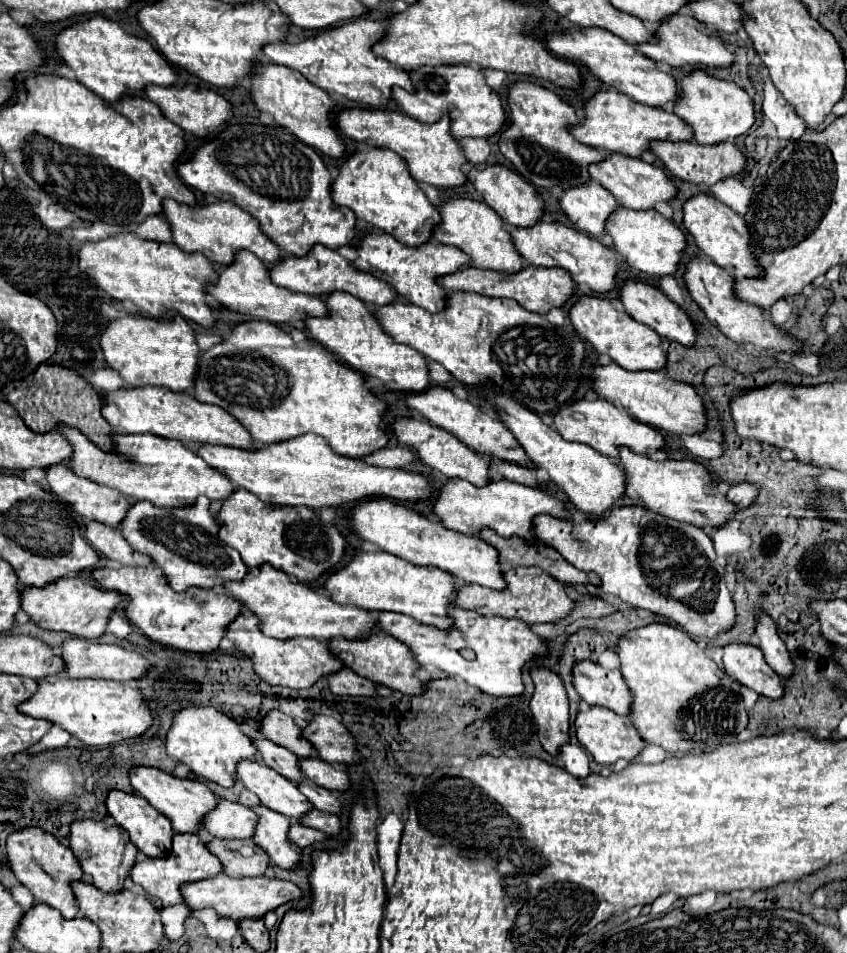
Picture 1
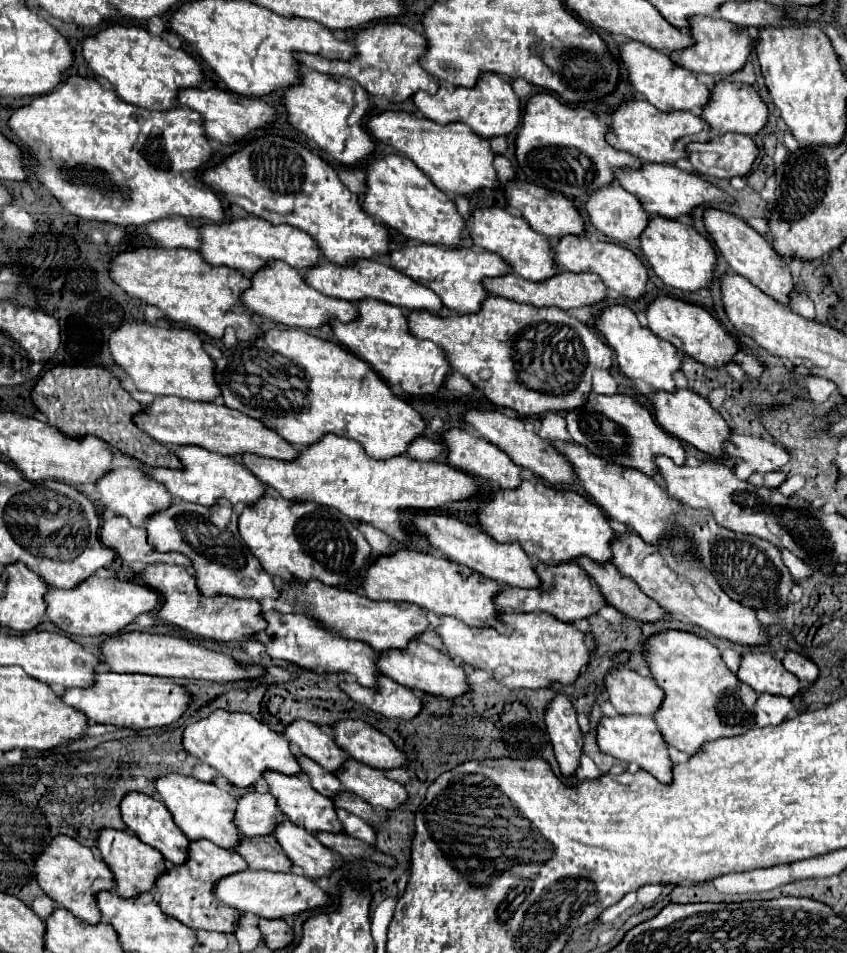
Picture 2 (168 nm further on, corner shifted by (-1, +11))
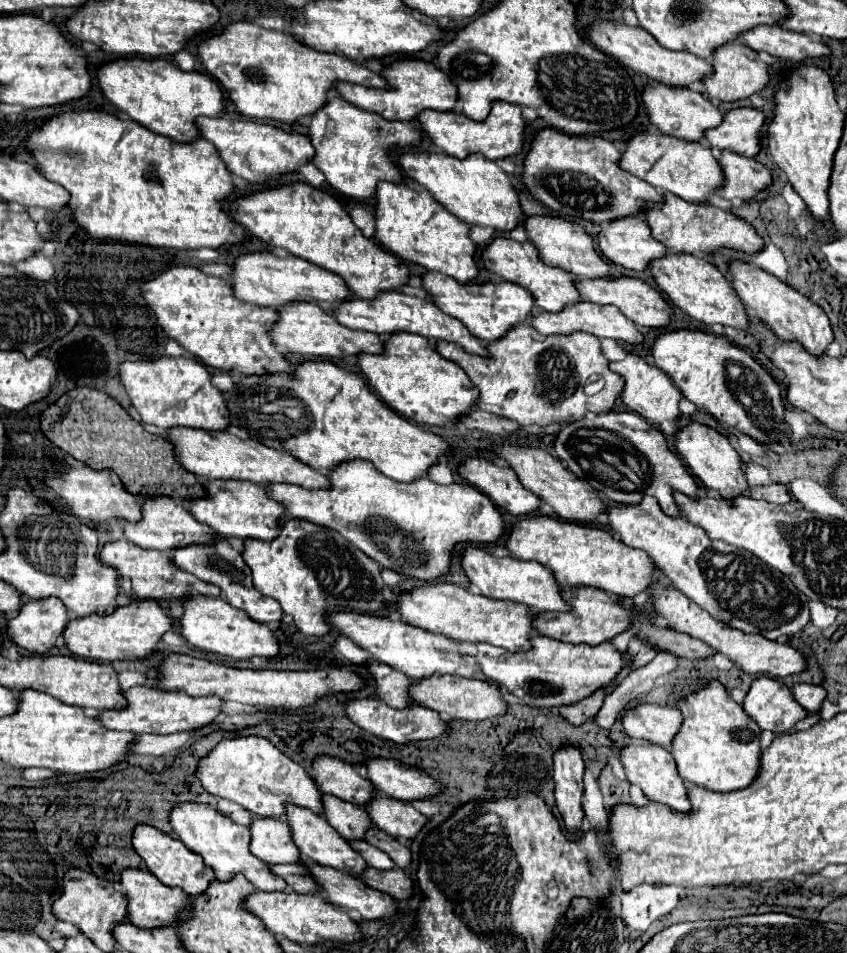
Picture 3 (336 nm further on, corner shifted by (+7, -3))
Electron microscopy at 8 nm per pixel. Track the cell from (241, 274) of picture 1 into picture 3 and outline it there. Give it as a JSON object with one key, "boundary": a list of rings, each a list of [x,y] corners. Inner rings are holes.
{"boundary":[[[294,301],[286,303],[276,309],[278,321],[270,327],[270,337],[274,345],[280,349],[288,349],[290,353],[300,353],[306,357],[344,357],[344,355],[358,355],[358,353],[380,353],[382,341],[376,333],[370,331],[356,331],[336,323],[336,319],[322,311],[316,303]]]}

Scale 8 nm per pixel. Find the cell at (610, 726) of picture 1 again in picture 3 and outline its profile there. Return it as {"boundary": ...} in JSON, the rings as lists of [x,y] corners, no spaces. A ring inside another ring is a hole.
{"boundary":[[[648,741],[630,743],[630,745],[620,749],[620,763],[624,767],[626,779],[630,783],[634,783],[634,785],[640,785],[640,789],[644,791],[644,795],[650,801],[658,801],[662,805],[668,805],[668,807],[672,807],[676,811],[684,811],[684,813],[690,811],[690,803],[686,799],[684,779],[678,775],[676,763],[674,763],[672,755],[664,747],[648,743]]]}

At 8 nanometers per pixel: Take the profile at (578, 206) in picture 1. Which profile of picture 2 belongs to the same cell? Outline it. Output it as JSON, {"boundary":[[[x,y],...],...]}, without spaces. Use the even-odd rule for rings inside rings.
{"boundary":[[[618,183],[592,193],[586,201],[586,211],[590,223],[616,243],[638,239],[650,219],[640,201]]]}

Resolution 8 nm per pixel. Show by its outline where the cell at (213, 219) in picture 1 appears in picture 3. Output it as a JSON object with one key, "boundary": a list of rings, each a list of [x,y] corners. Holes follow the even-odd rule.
{"boundary":[[[256,251],[256,253],[244,253],[240,257],[236,257],[234,265],[232,265],[232,295],[248,301],[248,303],[256,303],[262,307],[280,307],[286,305],[290,301],[310,301],[316,303],[318,307],[322,307],[324,311],[332,311],[332,307],[338,301],[344,301],[344,297],[350,297],[352,293],[348,291],[346,283],[330,273],[324,271],[322,267],[308,263],[302,257],[296,255],[286,255],[280,257],[276,253],[270,251]]]}

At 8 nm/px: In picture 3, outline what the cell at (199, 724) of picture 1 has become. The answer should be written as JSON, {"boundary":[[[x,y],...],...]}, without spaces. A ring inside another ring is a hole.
{"boundary":[[[248,735],[222,739],[212,751],[198,759],[196,777],[208,793],[230,799],[258,817],[282,817],[286,803],[322,813],[322,793],[314,785],[308,771],[300,763],[294,763],[290,757],[280,753],[264,737]]]}

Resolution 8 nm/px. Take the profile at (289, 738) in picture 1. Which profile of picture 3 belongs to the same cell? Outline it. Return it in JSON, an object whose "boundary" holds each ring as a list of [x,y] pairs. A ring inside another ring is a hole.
{"boundary":[[[316,755],[316,759],[310,763],[310,769],[312,779],[320,791],[340,797],[348,803],[362,807],[374,795],[372,783],[364,775],[360,775],[354,765],[346,761],[330,755]]]}

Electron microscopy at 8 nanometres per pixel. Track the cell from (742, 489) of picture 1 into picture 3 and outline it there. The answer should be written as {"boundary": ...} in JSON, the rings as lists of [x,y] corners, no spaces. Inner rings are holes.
{"boundary":[[[774,483],[774,485],[768,485],[768,487],[752,487],[750,497],[764,499],[764,501],[776,503],[776,505],[786,505],[790,501],[786,485],[780,485],[780,483]]]}

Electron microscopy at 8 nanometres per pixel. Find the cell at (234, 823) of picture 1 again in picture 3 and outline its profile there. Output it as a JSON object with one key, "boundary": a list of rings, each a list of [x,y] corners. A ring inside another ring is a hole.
{"boundary":[[[254,817],[250,823],[250,833],[250,851],[264,863],[296,863],[300,859],[286,821],[274,817]]]}

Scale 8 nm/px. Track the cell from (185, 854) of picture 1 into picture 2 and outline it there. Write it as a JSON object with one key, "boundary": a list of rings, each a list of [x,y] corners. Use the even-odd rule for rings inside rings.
{"boundary":[[[192,841],[188,863],[172,867],[156,881],[156,891],[160,897],[160,907],[166,915],[176,917],[180,923],[188,925],[190,929],[204,929],[204,931],[218,931],[218,933],[236,933],[236,925],[240,919],[240,911],[230,905],[224,905],[214,897],[216,881],[228,877],[230,873],[246,871],[248,863],[232,849],[222,849],[212,845],[210,841]]]}

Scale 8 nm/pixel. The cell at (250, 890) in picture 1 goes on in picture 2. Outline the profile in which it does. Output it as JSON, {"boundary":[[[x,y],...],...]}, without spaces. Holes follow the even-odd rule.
{"boundary":[[[240,871],[230,877],[224,877],[214,887],[216,897],[244,913],[254,913],[258,917],[266,919],[284,919],[294,917],[304,911],[312,911],[316,907],[330,905],[330,895],[322,891],[312,879],[304,875],[292,875],[292,873],[270,873],[270,871]]]}

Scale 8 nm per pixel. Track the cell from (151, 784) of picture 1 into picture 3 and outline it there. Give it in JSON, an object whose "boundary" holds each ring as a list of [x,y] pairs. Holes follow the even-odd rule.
{"boundary":[[[180,803],[170,811],[170,825],[174,835],[196,855],[204,859],[208,867],[212,867],[216,879],[230,879],[232,875],[242,873],[256,889],[260,891],[284,891],[286,883],[274,875],[268,865],[260,859],[256,859],[250,849],[250,831],[244,825],[234,823],[232,819],[220,815],[214,807],[206,803]],[[242,837],[242,839],[238,839]]]}

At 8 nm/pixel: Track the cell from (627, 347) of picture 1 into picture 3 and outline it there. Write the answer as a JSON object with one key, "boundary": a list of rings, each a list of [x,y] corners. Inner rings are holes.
{"boundary":[[[628,353],[626,359],[622,361],[610,361],[610,369],[616,371],[624,379],[624,389],[622,389],[622,401],[630,411],[640,413],[648,423],[660,425],[662,421],[674,421],[680,415],[678,401],[682,397],[680,389],[674,385],[674,381],[660,371],[658,367],[650,365],[646,359],[642,359],[636,353]]]}

